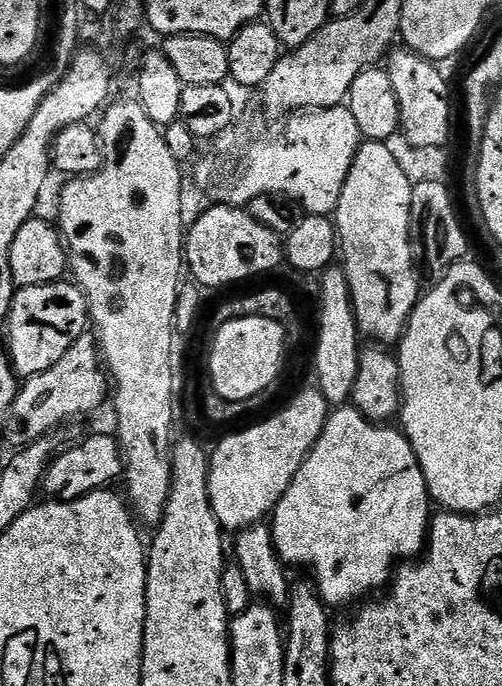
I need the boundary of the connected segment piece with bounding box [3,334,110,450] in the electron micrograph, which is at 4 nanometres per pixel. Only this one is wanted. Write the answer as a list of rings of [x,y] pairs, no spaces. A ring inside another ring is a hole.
[[[92,334],[79,336],[74,346],[70,346],[70,350],[66,350],[66,354],[62,354],[50,370],[29,376],[19,385],[16,401],[3,421],[4,436],[13,444],[13,449],[22,449],[35,440],[45,439],[63,420],[72,420],[75,416],[94,411],[107,392],[109,395],[110,380],[98,355],[98,341]]]

